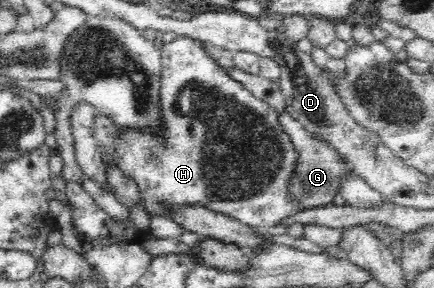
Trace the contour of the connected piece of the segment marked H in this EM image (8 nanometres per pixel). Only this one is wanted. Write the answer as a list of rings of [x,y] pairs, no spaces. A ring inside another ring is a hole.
[[[176,37],[172,42],[159,43],[163,66],[159,97],[165,134],[154,136],[130,127],[127,127],[127,132],[118,132],[109,117],[98,114],[93,131],[95,139],[103,147],[103,159],[119,163],[121,170],[135,179],[140,194],[145,195],[143,205],[149,214],[166,216],[167,205],[195,203],[229,215],[247,226],[258,229],[279,226],[285,218],[291,218],[304,209],[301,201],[289,191],[289,182],[297,172],[299,151],[285,133],[279,113],[233,79],[229,71],[207,53],[203,44],[191,37]]]

